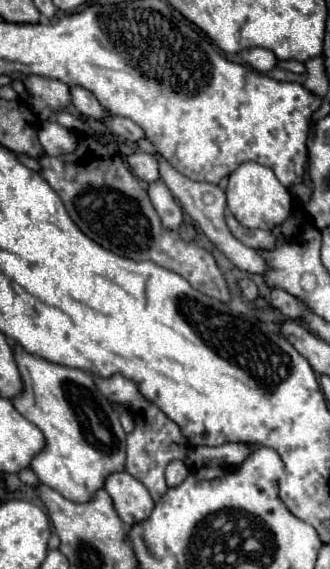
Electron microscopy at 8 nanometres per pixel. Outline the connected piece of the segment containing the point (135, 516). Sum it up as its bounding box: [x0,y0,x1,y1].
[104,471,154,527]

